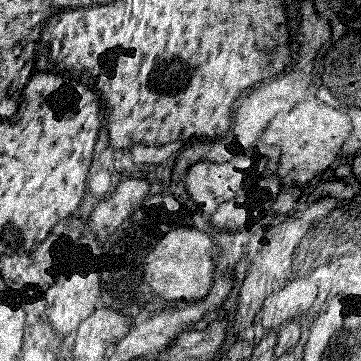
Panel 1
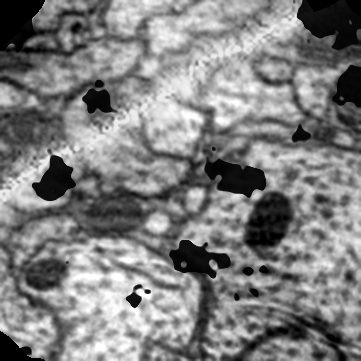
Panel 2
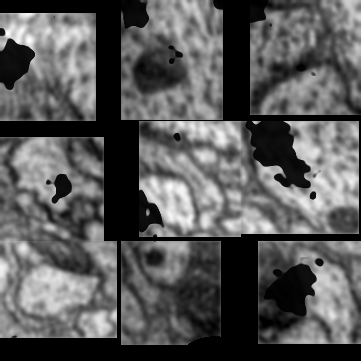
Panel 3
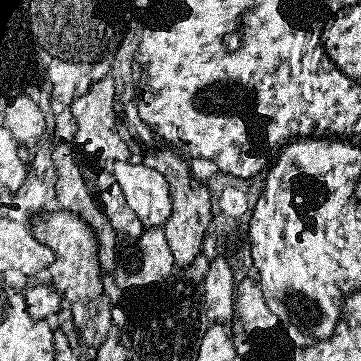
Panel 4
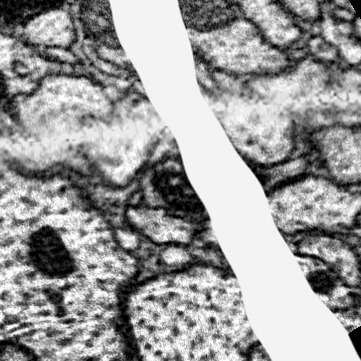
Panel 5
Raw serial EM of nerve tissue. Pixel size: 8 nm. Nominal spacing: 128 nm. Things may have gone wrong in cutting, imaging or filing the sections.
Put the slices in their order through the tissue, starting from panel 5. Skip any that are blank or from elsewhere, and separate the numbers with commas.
5, 1, 3, 4, 2

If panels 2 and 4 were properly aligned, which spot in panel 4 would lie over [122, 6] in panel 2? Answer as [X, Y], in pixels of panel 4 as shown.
[15, 261]

